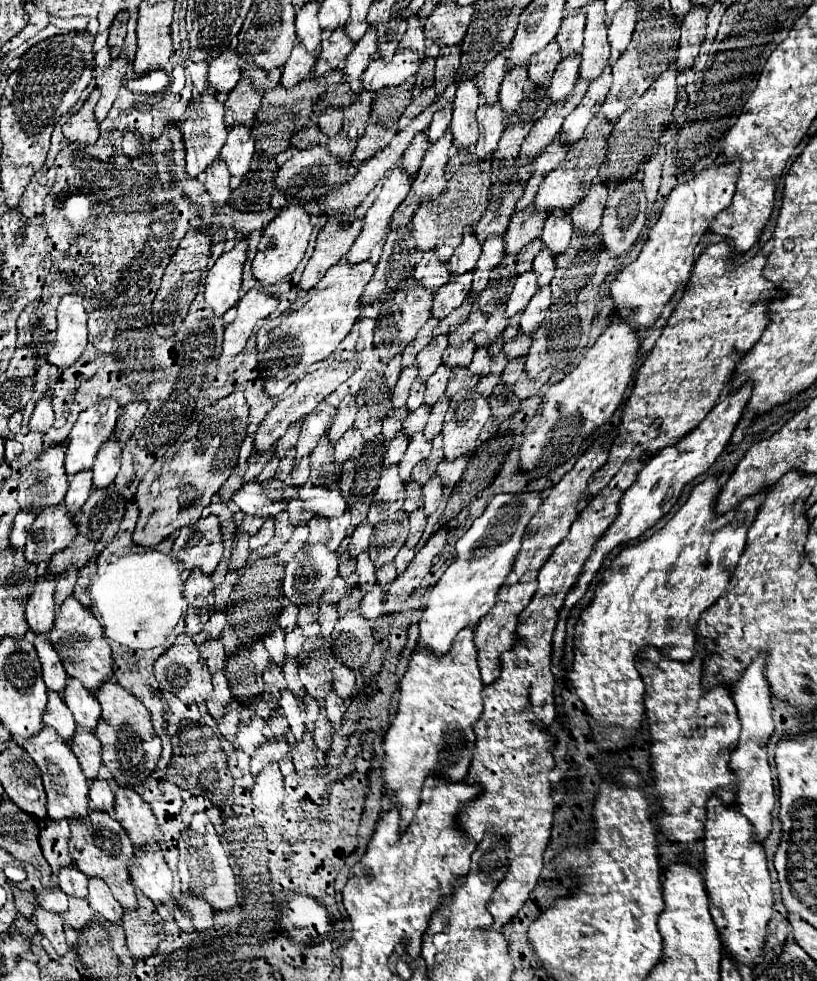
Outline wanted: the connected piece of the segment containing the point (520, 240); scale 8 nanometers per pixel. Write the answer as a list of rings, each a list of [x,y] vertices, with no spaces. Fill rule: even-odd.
[[[527,206],[523,212],[515,212],[505,232],[505,254],[517,256],[525,244],[539,238],[543,224],[545,224],[543,212],[535,212],[535,208],[531,206]]]

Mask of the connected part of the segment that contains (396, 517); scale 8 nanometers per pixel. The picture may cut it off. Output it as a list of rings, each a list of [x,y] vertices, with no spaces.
[[[395,512],[383,524],[377,524],[373,528],[371,544],[369,544],[369,558],[375,564],[375,568],[381,568],[383,564],[389,564],[395,560],[397,552],[405,544],[409,534],[409,522],[405,512]]]

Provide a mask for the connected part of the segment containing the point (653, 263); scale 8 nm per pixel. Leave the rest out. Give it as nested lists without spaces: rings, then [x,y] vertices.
[[[717,156],[717,160],[697,172],[693,180],[677,184],[671,190],[657,224],[651,228],[649,238],[643,244],[639,258],[633,264],[625,266],[611,284],[615,310],[619,314],[629,314],[631,310],[635,310],[635,314],[631,316],[633,328],[649,328],[661,316],[663,306],[677,292],[685,290],[695,262],[693,248],[697,246],[701,234],[709,230],[713,218],[731,204],[739,170],[739,158],[727,160],[723,156]]]

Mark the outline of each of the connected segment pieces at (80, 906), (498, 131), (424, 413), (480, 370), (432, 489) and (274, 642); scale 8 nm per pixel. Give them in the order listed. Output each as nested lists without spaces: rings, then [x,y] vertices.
[[[69,900],[69,910],[67,916],[63,916],[65,926],[73,928],[73,930],[83,930],[93,918],[91,906],[87,904],[87,900]]]
[[[499,102],[493,106],[481,104],[479,112],[477,112],[477,124],[481,130],[481,136],[479,136],[479,142],[475,146],[475,154],[481,160],[487,160],[495,154],[497,142],[505,130],[503,128],[503,112],[499,112]]]
[[[425,404],[419,406],[415,412],[407,414],[407,418],[403,422],[403,434],[407,436],[407,440],[411,440],[413,434],[417,434],[417,432],[421,432],[425,428],[427,416],[429,416],[429,408]]]
[[[477,348],[473,360],[469,364],[469,372],[473,372],[473,374],[487,374],[491,362],[491,358],[487,356],[487,348]]]
[[[433,476],[423,486],[423,508],[425,508],[425,516],[431,516],[437,510],[437,504],[441,502],[441,494],[443,494],[443,488],[439,484],[439,478]]]
[[[277,634],[277,636],[269,636],[265,640],[265,646],[269,650],[269,656],[273,660],[273,664],[281,666],[285,662],[285,646],[283,646],[283,634]]]

